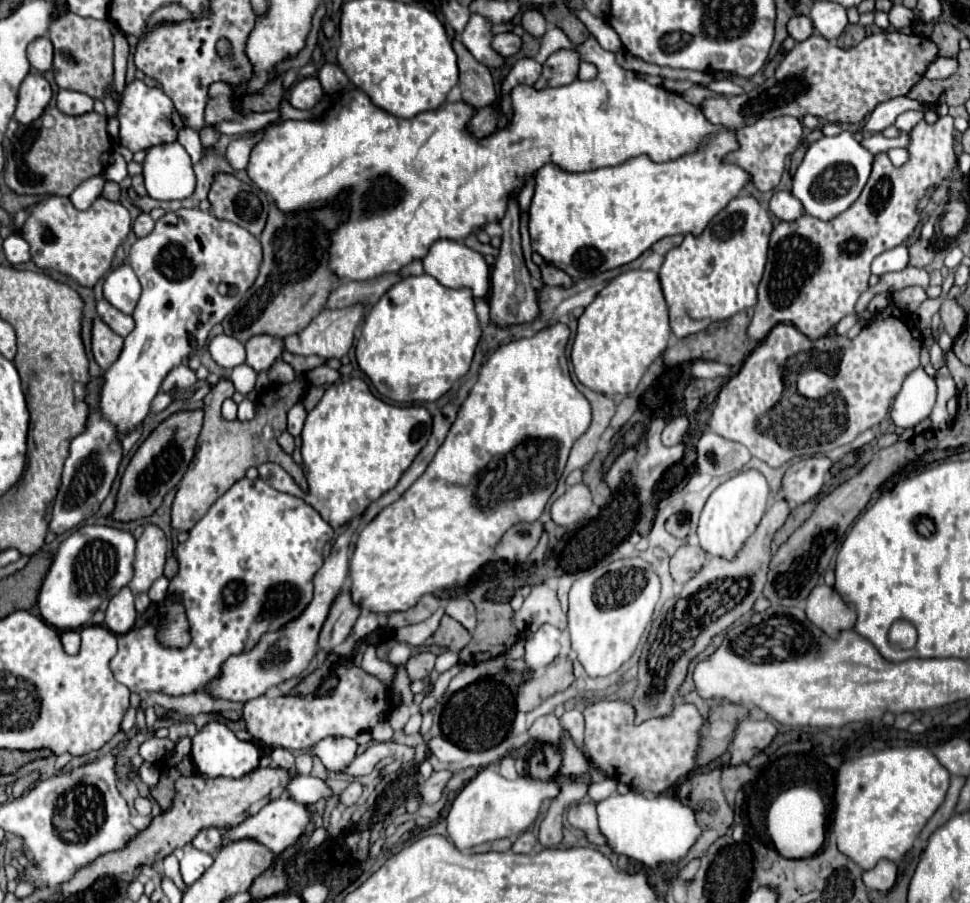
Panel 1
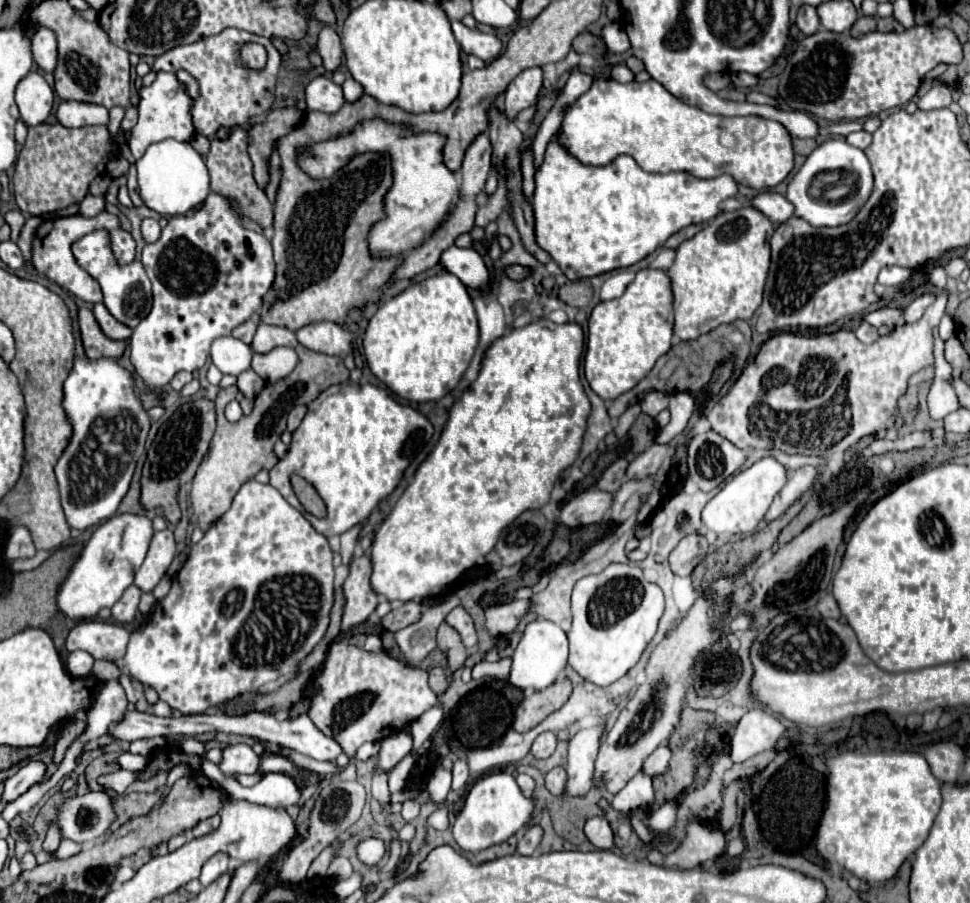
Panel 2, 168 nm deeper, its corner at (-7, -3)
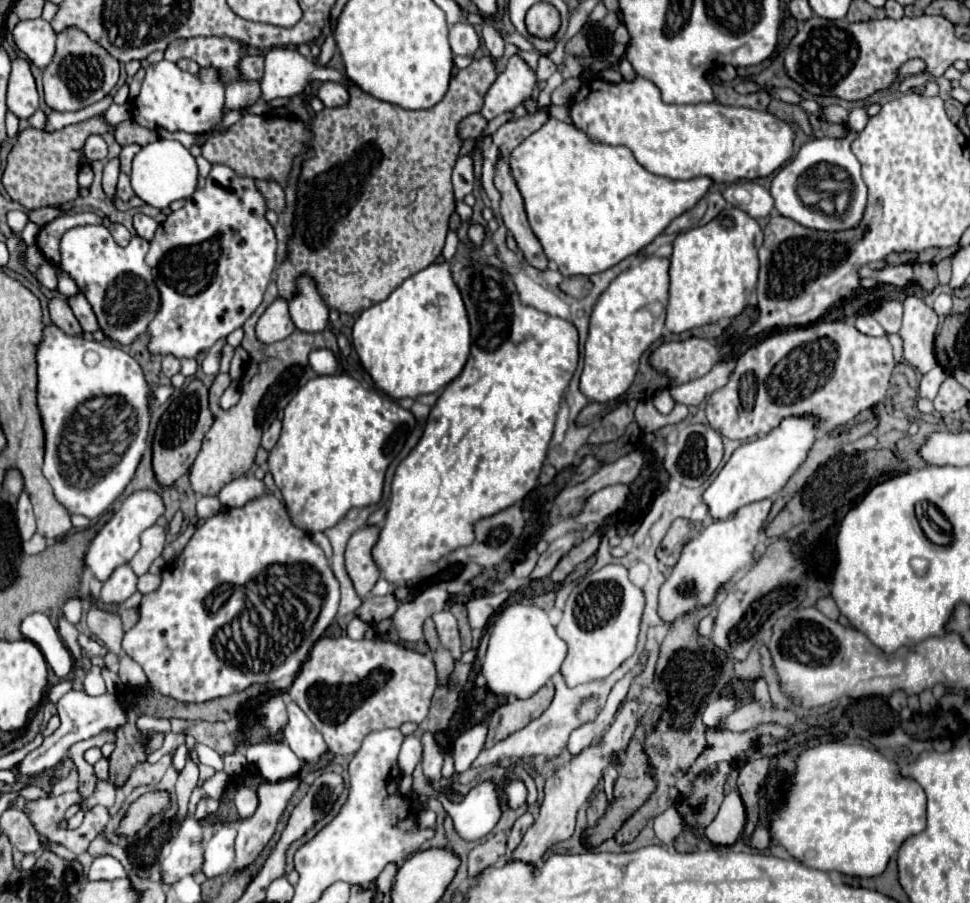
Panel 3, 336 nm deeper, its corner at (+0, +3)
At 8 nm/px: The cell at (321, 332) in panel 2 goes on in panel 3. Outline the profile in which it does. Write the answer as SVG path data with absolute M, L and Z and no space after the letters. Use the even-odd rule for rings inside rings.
M301 274L295 280L295 294L289 298L289 314L303 332L321 332L327 328L329 310L311 276Z

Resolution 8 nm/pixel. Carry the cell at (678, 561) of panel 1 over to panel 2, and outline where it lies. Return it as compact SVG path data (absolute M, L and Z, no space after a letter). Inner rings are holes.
M684 536L680 544L670 554L670 568L674 574L688 578L694 568L706 558L708 554L708 540L702 536Z

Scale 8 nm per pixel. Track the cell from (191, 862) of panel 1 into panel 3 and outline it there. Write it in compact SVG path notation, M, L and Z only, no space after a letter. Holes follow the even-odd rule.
M219 824L215 834L205 842L205 864L203 874L215 878L225 874L235 860L235 836L237 830L231 824Z

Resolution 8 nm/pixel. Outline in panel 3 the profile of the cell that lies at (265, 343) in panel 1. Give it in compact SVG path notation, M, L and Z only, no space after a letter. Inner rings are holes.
M277 298L257 322L257 338L265 344L279 342L287 338L293 330L295 330L295 324L289 316L285 298Z

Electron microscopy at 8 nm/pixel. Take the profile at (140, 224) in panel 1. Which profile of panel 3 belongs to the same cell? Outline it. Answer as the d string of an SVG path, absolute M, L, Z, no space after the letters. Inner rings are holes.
M135 214L133 216L133 228L137 232L137 236L145 238L145 240L151 240L155 230L157 230L157 222L145 214Z

